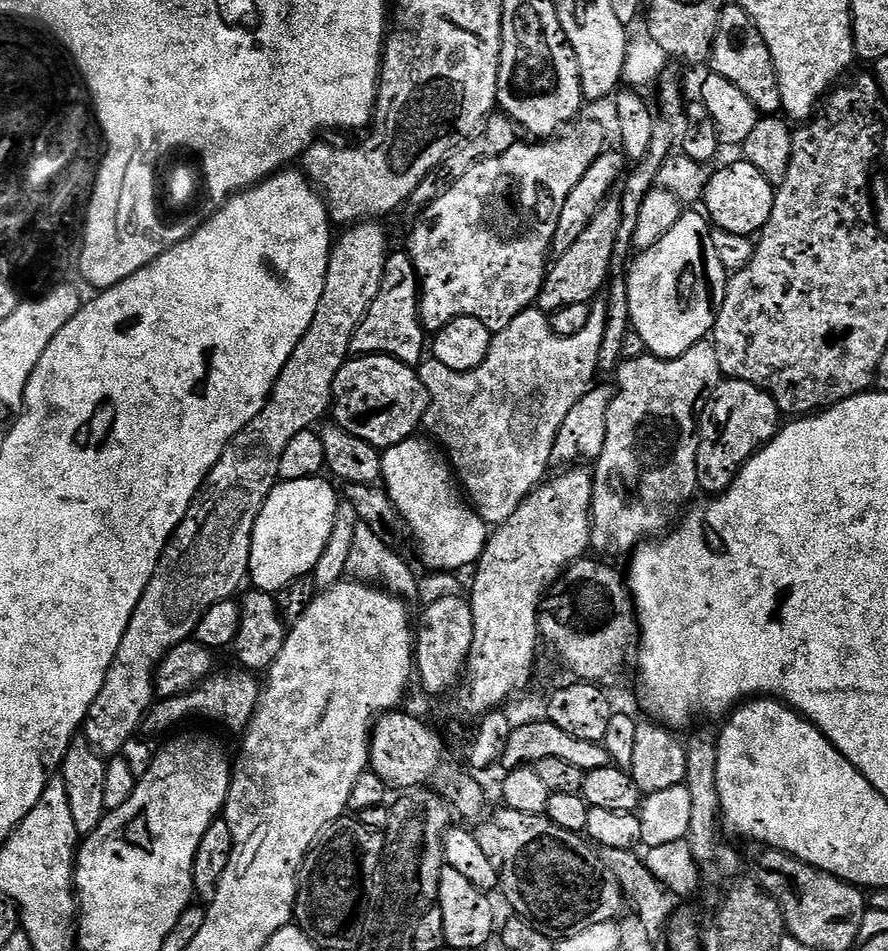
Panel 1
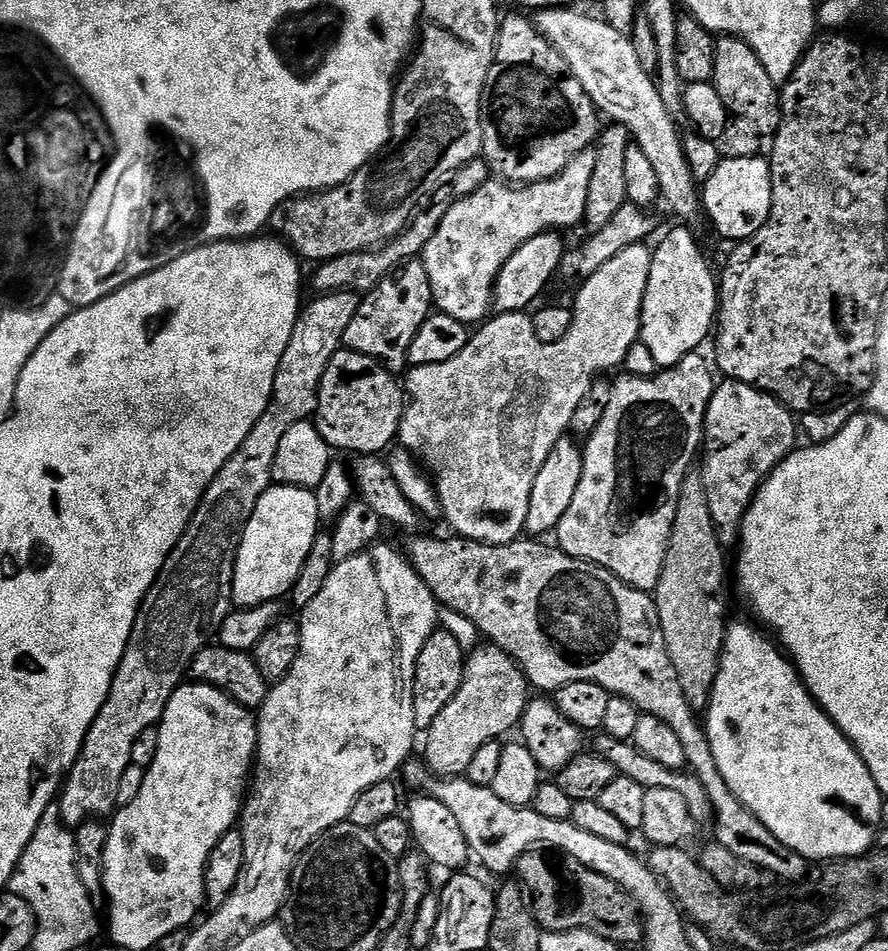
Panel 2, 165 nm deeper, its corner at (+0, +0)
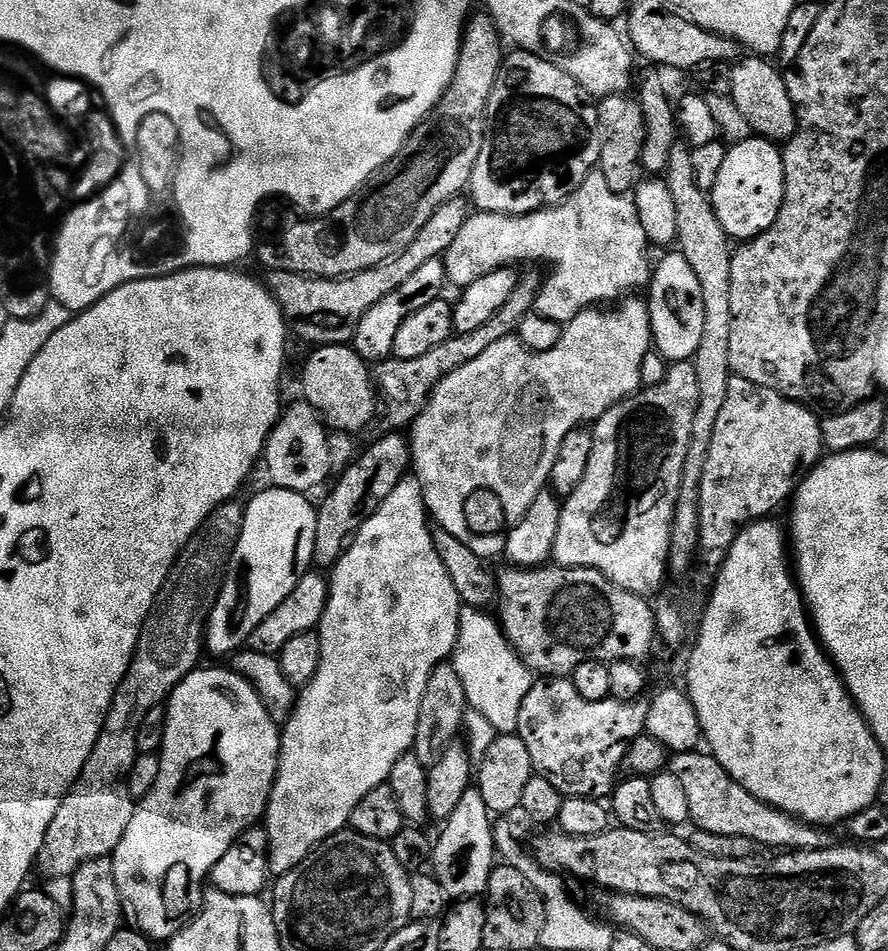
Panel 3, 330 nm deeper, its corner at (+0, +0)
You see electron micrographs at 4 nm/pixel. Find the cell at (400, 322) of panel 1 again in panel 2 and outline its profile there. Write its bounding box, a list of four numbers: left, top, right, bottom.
[344,259,433,369]

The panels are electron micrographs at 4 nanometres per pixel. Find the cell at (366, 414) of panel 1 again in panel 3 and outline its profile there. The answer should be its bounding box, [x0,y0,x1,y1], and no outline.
[303,344,378,434]

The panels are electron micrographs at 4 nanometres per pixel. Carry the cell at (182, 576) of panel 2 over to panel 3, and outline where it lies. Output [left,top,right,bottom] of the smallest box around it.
[38,498,245,878]

